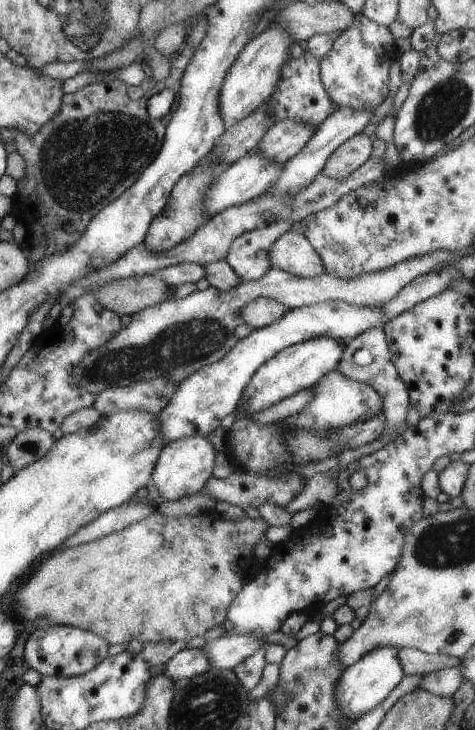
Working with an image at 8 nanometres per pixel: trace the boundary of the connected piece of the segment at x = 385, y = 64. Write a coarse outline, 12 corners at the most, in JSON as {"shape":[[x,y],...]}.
{"shape":[[353,14],[318,60],[336,108],[372,110],[399,56],[389,28]]}

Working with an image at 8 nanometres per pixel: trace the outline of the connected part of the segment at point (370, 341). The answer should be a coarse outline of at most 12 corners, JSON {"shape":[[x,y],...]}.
{"shape":[[382,327],[347,342],[336,372],[381,399],[382,434],[402,433],[408,394]]}

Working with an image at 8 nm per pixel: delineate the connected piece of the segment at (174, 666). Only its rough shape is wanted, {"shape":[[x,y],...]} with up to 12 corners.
{"shape":[[183,648],[164,664],[174,682],[209,668],[201,649]]}

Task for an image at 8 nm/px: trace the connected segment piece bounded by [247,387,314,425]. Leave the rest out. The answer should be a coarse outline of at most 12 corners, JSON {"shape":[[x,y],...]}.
{"shape":[[313,387],[298,390],[247,419],[270,425],[297,415],[312,401]]}

